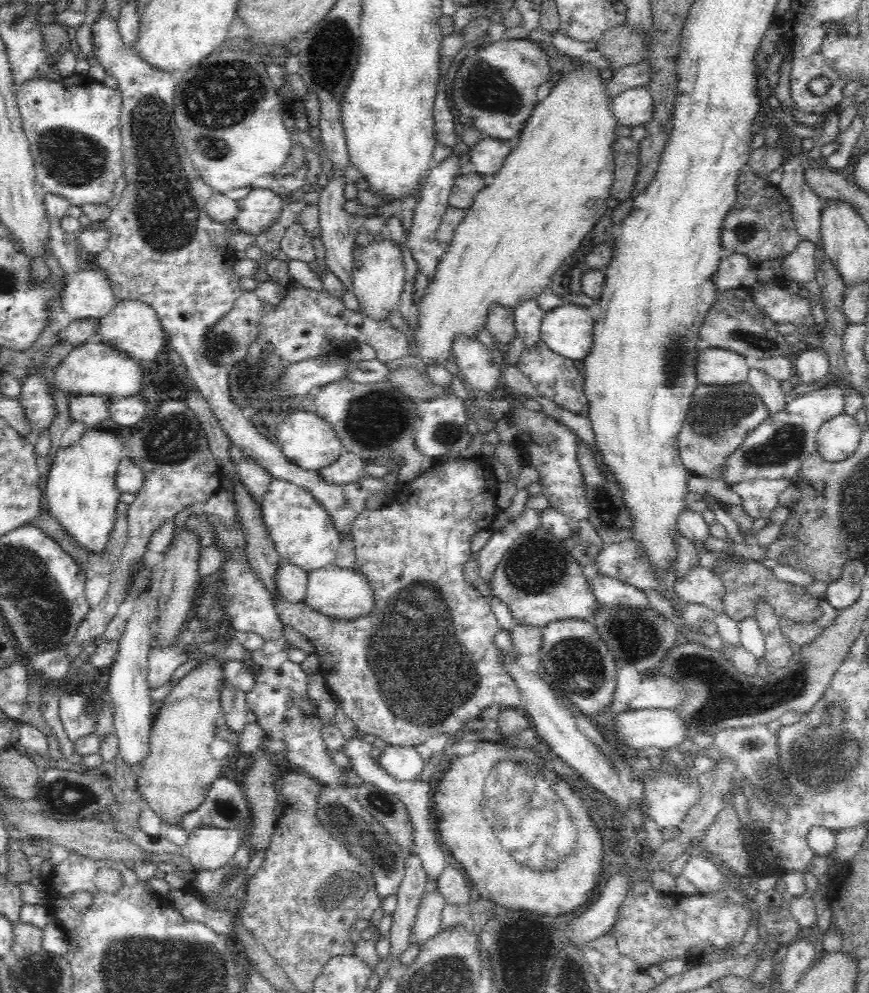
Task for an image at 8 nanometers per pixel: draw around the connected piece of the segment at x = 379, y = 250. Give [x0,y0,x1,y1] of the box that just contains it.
[352,239,404,323]

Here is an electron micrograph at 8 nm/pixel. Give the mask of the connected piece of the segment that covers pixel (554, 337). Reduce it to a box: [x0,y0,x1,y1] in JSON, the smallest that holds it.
[541,304,594,360]

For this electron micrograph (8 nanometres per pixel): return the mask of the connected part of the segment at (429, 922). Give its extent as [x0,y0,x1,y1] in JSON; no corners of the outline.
[408,890,444,947]

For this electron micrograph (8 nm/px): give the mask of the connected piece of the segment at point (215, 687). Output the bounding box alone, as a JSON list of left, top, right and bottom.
[136,657,239,824]

